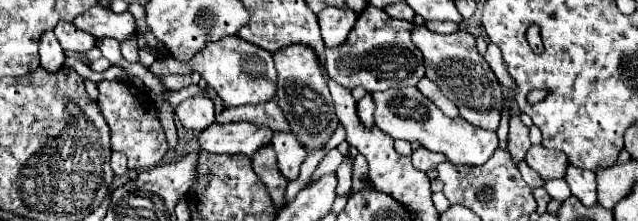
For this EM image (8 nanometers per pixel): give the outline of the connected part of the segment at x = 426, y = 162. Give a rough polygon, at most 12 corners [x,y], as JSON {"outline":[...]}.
{"outline":[[415,149],[413,167],[429,171],[445,159],[441,153]]}

